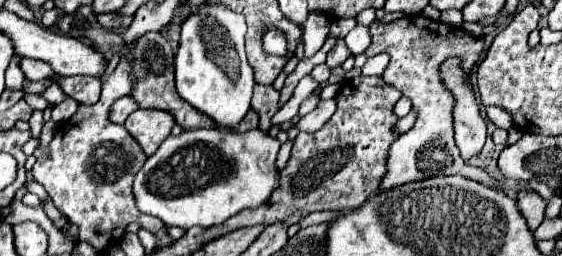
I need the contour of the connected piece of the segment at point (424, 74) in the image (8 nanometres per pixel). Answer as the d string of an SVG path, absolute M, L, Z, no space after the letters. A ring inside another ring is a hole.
M405 16L389 24L375 20L371 24L371 40L373 42L365 50L365 54L373 56L377 52L387 52L391 56L383 80L387 80L387 84L395 86L407 98L411 98L413 108L417 110L417 120L413 128L403 136L399 136L395 144L389 148L387 174L383 176L379 190L391 190L409 182L419 182L425 178L449 176L449 174L459 174L463 178L471 178L485 186L501 188L497 178L493 178L479 166L467 164L461 158L459 148L453 140L453 120L451 120L453 100L447 88L443 88L439 80L439 64L449 56L459 56L463 62L463 70L469 74L471 66L479 60L479 54L483 50L483 38L469 36L463 28L451 28L443 22L433 22L425 16Z

